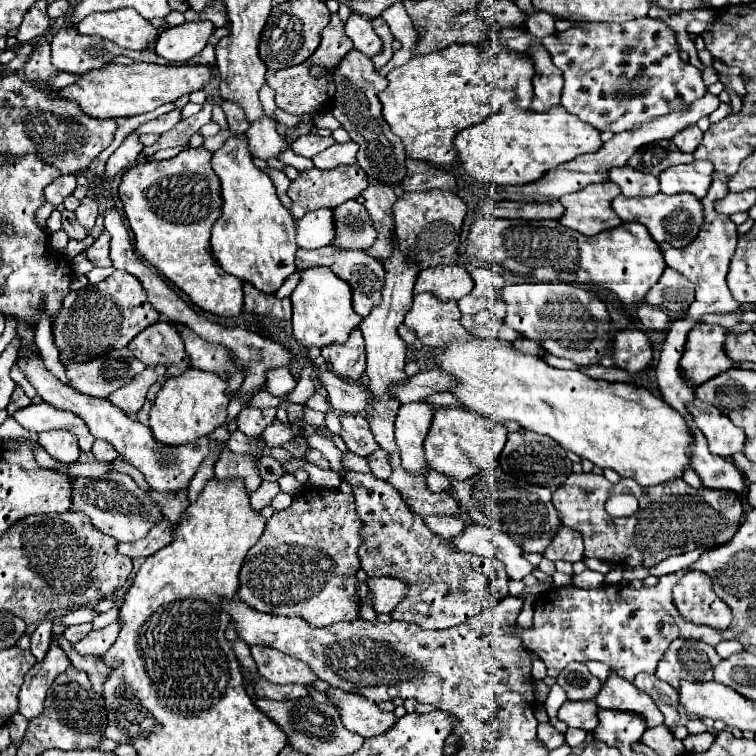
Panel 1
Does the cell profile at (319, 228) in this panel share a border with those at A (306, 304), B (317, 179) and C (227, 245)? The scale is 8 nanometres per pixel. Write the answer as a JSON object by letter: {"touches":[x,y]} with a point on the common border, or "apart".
{"A":"apart","B":{"touches":[312,210]},"C":{"touches":[295,234]}}

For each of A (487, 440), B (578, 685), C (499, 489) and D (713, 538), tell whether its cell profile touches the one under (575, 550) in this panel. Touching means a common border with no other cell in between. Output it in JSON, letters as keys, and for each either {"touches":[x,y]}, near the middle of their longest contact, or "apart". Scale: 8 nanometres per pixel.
{"A":"apart","B":"apart","C":{"touches":[552,539]},"D":{"touches":[578,533]}}

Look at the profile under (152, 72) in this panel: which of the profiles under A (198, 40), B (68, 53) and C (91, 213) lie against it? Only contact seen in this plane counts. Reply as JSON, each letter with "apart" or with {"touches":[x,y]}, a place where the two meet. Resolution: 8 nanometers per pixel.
{"A":{"touches":[178,63]},"B":{"touches":[151,62]},"C":"apart"}

